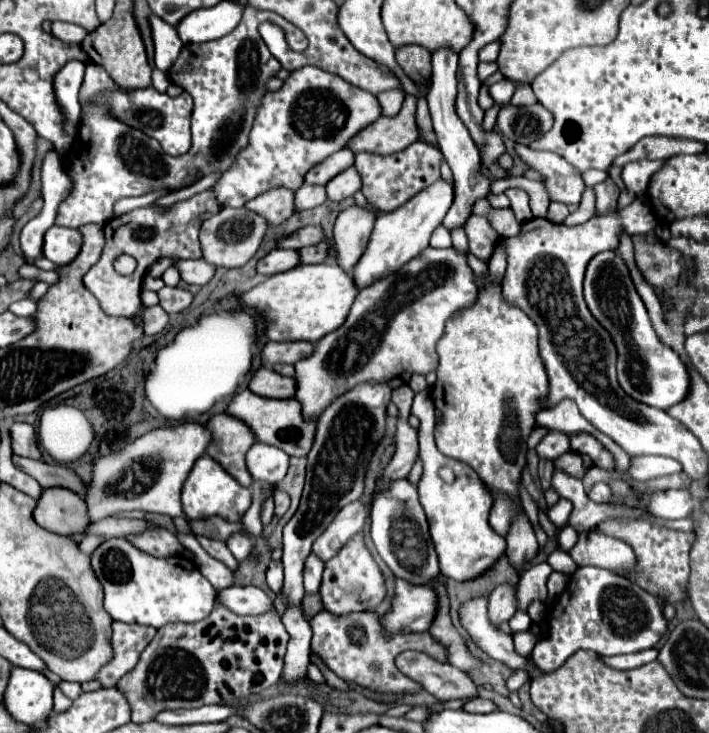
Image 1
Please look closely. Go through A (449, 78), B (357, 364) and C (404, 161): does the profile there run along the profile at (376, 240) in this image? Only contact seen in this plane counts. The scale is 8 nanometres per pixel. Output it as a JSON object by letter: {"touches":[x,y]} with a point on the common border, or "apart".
{"A":{"touches":[450,205]},"B":{"touches":[395,271]},"C":{"touches":[412,195]}}

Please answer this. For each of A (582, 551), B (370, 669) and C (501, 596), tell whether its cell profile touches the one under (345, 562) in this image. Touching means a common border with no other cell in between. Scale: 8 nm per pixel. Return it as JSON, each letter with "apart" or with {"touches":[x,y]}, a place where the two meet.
{"A":"apart","B":{"touches":[345,614]},"C":"apart"}

